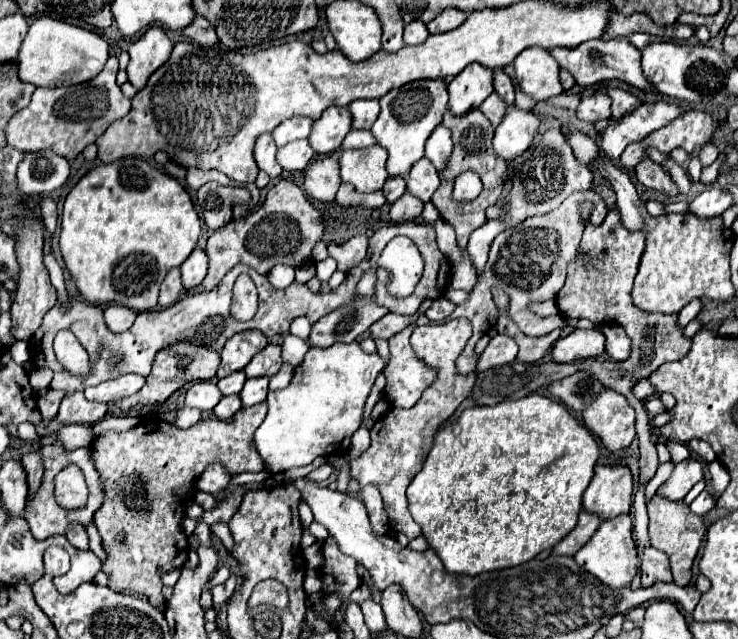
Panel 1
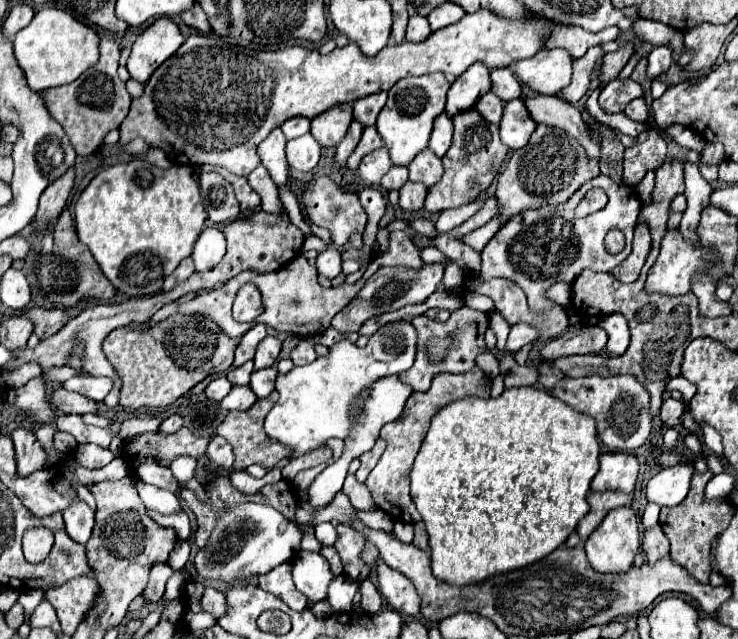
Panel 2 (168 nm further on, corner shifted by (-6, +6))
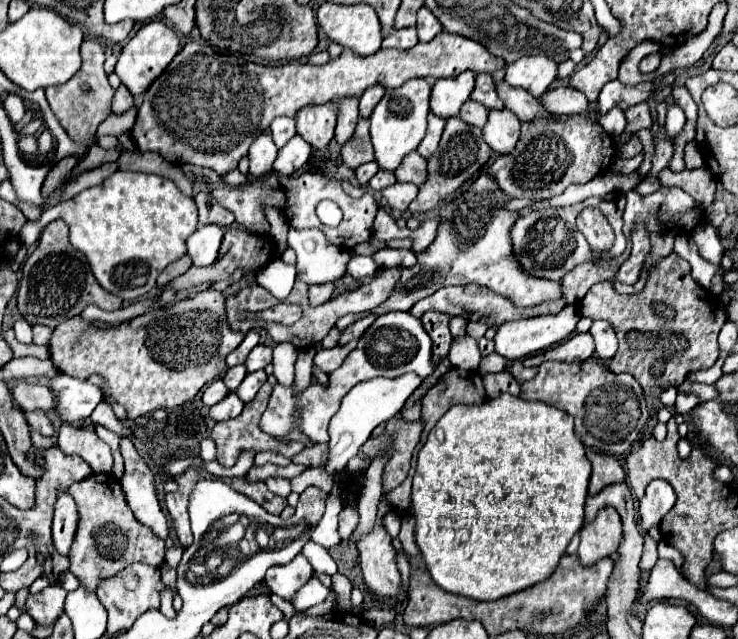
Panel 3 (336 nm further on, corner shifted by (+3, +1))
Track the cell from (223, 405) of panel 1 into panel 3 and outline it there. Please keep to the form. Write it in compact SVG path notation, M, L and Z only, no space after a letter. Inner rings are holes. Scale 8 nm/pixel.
M229 393L227 399L221 399L217 405L213 405L209 409L209 415L215 421L227 421L227 419L237 417L243 411L243 407L245 407L245 403L235 393Z

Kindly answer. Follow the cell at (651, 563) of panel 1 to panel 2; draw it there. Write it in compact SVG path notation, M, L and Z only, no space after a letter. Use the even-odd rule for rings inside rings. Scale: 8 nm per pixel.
M660 524L648 528L644 532L644 540L642 540L642 550L646 554L646 562L648 564L656 564L660 558L668 556L670 552L670 542L662 530Z

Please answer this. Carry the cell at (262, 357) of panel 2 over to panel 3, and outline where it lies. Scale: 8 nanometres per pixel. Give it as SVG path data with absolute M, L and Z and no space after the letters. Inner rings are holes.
M257 345L249 353L245 367L247 367L249 373L253 373L253 371L259 371L259 369L265 369L269 361L271 361L271 347L269 345Z

